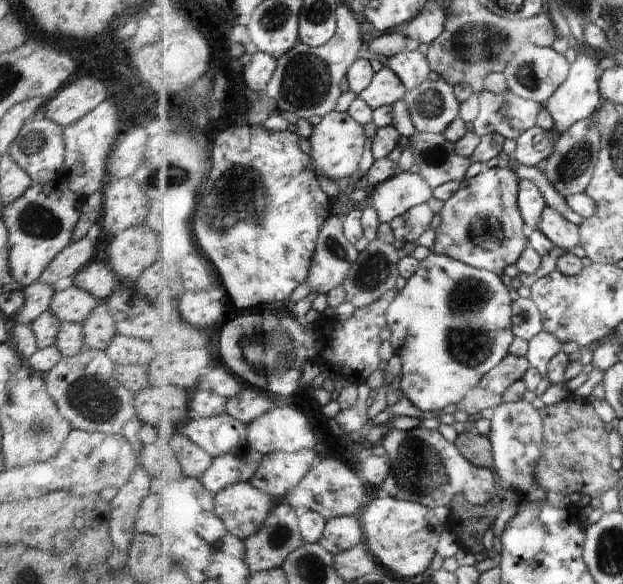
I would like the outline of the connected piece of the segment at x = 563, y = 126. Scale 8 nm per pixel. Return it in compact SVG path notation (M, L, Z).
M580 50L572 64L569 78L549 99L549 104L546 107L553 114L553 118L556 120L556 131L561 135L569 132L569 128L573 128L579 121L594 117L605 106L606 99L602 95L600 87L600 78L603 72L599 69L599 61L600 56L592 50Z

